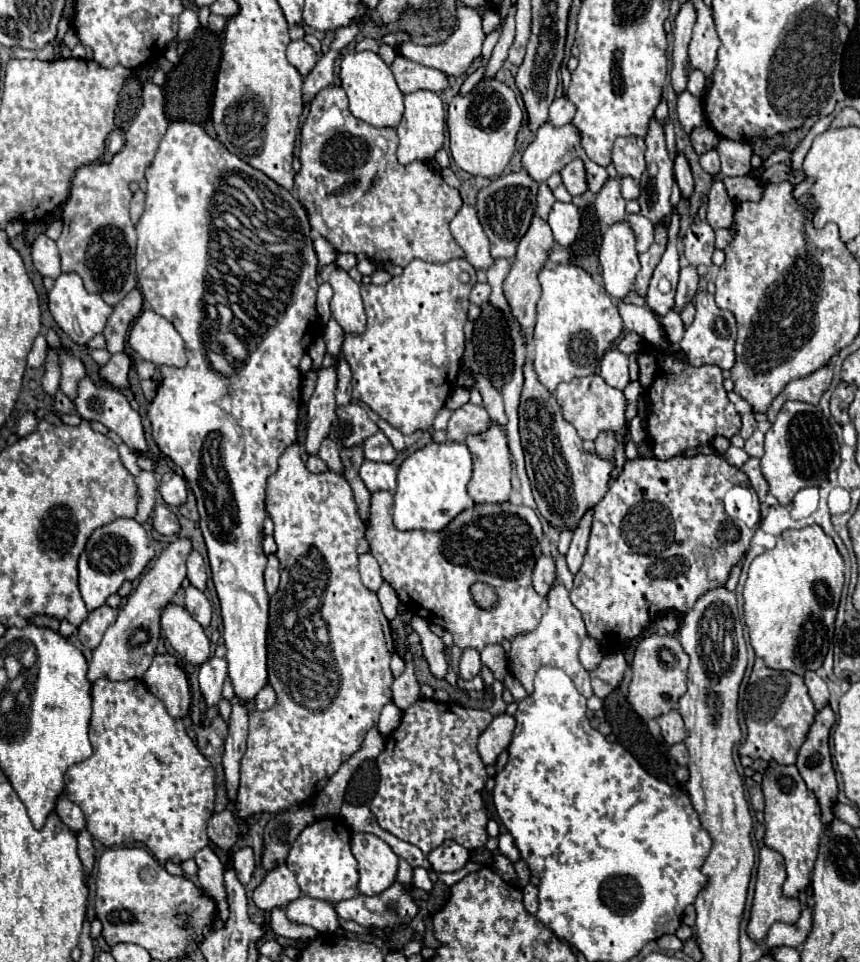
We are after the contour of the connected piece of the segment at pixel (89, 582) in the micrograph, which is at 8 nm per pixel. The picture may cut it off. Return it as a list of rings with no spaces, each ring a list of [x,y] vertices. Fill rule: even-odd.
[[[120,517],[108,525],[98,527],[90,535],[86,549],[80,555],[80,565],[78,565],[80,593],[84,597],[88,611],[104,605],[106,599],[110,595],[114,595],[126,579],[134,581],[136,577],[140,577],[140,573],[146,569],[146,565],[150,563],[152,557],[154,557],[152,541],[150,541],[146,529],[136,519]]]

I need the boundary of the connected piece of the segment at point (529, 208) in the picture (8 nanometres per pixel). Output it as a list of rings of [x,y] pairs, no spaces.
[[[524,171],[500,175],[488,187],[478,191],[476,211],[484,227],[484,233],[492,243],[490,251],[494,259],[498,257],[512,259],[516,255],[516,245],[520,243],[520,237],[524,237],[532,221],[532,213],[536,211],[536,191],[538,191],[538,183],[532,181],[532,177],[528,177],[528,173]]]

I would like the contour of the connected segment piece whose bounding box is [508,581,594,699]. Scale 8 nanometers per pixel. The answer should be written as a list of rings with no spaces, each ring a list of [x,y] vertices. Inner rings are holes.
[[[554,581],[550,593],[546,595],[546,601],[548,601],[548,611],[542,617],[538,629],[532,631],[532,633],[520,633],[512,639],[512,647],[510,647],[510,653],[508,653],[508,671],[510,671],[512,677],[516,677],[524,685],[526,693],[530,695],[534,691],[532,681],[534,681],[538,667],[544,667],[544,665],[558,667],[558,669],[562,669],[570,675],[576,689],[588,699],[588,697],[594,695],[592,687],[590,687],[590,673],[582,667],[582,663],[578,659],[580,643],[588,635],[584,619],[582,619],[580,611],[572,605],[568,591],[564,589],[564,585],[560,581]]]

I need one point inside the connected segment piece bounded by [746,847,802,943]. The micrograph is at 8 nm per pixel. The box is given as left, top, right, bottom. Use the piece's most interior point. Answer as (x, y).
(769, 906)

